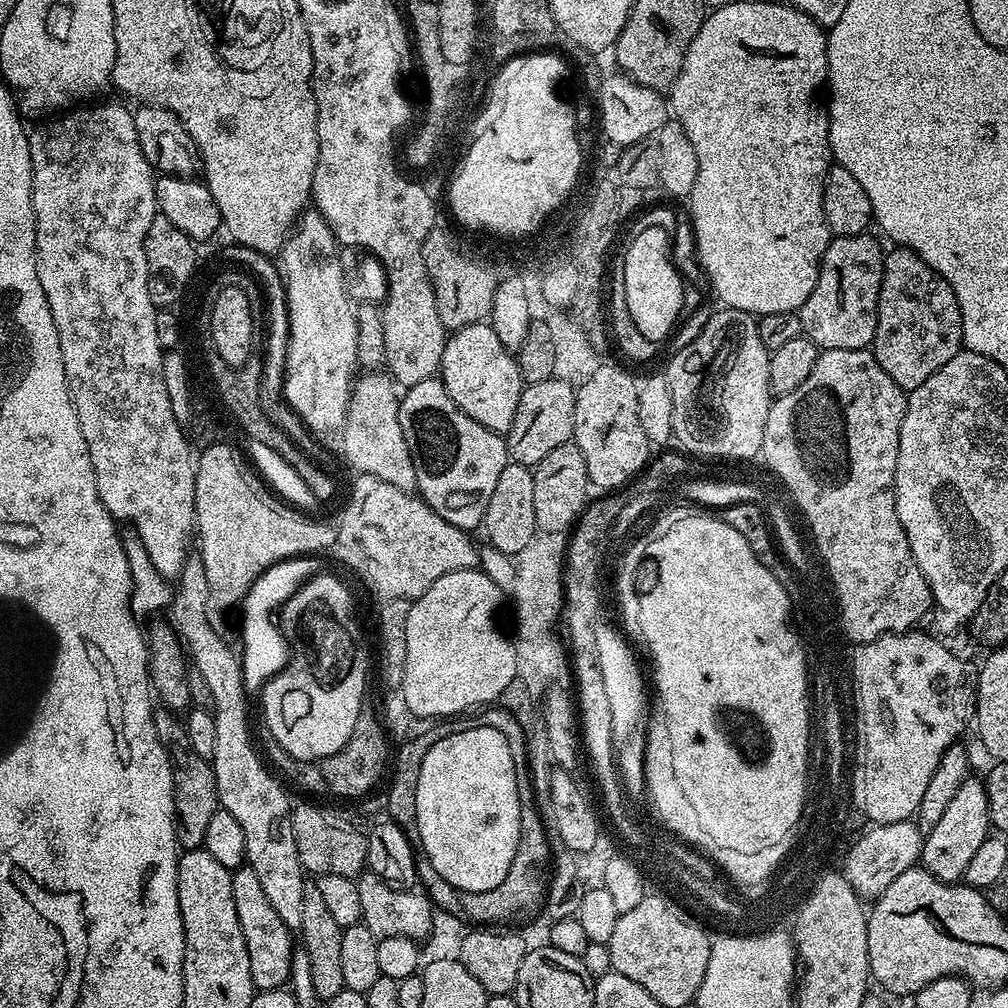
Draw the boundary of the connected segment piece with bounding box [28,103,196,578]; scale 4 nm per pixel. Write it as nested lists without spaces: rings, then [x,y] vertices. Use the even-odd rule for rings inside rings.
[[[96,104],[76,106],[55,118],[45,119],[28,132],[30,162],[32,163],[32,205],[36,223],[36,269],[38,282],[46,294],[50,314],[54,314],[54,326],[58,326],[58,342],[62,346],[62,362],[68,379],[68,389],[72,395],[72,405],[78,414],[78,426],[82,426],[82,438],[86,438],[86,450],[90,450],[90,462],[94,466],[94,478],[98,482],[98,494],[112,519],[121,525],[132,524],[131,531],[136,534],[146,548],[150,561],[158,574],[165,578],[179,577],[182,566],[190,555],[188,543],[193,543],[196,527],[196,460],[194,448],[185,435],[185,425],[174,414],[170,406],[170,394],[166,394],[166,382],[162,378],[165,349],[158,342],[154,318],[158,311],[150,302],[148,275],[146,274],[146,238],[150,222],[158,214],[156,206],[156,182],[154,169],[138,146],[138,134],[134,134],[134,118],[129,109],[120,104]]]

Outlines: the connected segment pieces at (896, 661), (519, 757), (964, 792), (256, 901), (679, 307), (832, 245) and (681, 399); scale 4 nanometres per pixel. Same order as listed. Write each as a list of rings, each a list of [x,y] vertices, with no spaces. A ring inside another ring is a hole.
[[[909,630],[902,633],[891,632],[888,636],[879,636],[877,640],[866,642],[867,647],[861,648],[857,653],[857,683],[860,687],[860,713],[854,716],[856,723],[856,761],[852,764],[852,774],[850,773],[851,803],[855,811],[865,820],[873,825],[889,824],[890,822],[902,822],[912,820],[920,811],[922,794],[926,794],[926,786],[930,783],[930,778],[934,778],[934,770],[938,770],[938,762],[942,762],[942,754],[950,745],[957,743],[961,739],[964,727],[973,723],[976,714],[976,685],[970,679],[968,672],[964,669],[964,664],[943,644],[940,640],[935,640],[932,636],[927,636],[921,630]]]
[[[504,710],[500,712],[498,721],[500,733],[506,738],[510,746],[510,758],[514,758],[514,770],[520,774],[516,777],[518,786],[518,802],[520,803],[520,841],[514,854],[514,862],[494,890],[485,892],[460,892],[458,906],[460,912],[473,925],[476,926],[520,926],[527,920],[532,920],[537,915],[541,915],[544,907],[544,897],[548,891],[548,881],[550,879],[550,865],[554,860],[554,848],[548,845],[548,836],[544,833],[544,820],[540,817],[540,812],[536,807],[536,788],[532,784],[531,775],[524,774],[529,771],[528,751],[524,745],[526,739],[526,728],[524,724],[514,722],[510,714]]]
[[[965,778],[958,786],[958,794],[947,804],[942,818],[926,833],[920,849],[922,867],[934,874],[945,884],[963,881],[966,866],[970,866],[970,858],[982,846],[984,839],[990,834],[988,818],[988,790],[983,779]]]
[[[241,866],[232,872],[232,889],[234,890],[234,910],[238,910],[238,922],[242,926],[242,934],[246,938],[246,950],[250,954],[250,978],[253,989],[269,992],[275,988],[283,988],[288,983],[290,962],[294,951],[293,929],[288,928],[282,918],[278,918],[274,906],[266,899],[262,890],[262,882],[258,882],[258,874],[247,866]]]
[[[651,226],[633,238],[626,252],[626,306],[630,306],[630,318],[634,318],[634,326],[642,330],[642,335],[657,342],[667,341],[672,336],[684,308],[684,284],[679,270],[668,257],[668,238],[668,230]]]
[[[872,234],[837,236],[829,239],[828,249],[820,263],[818,282],[810,298],[806,298],[806,302],[799,310],[800,321],[804,327],[803,335],[810,337],[817,348],[850,350],[851,348],[868,348],[871,345],[876,337],[876,311],[882,286],[885,255],[885,249],[880,249],[879,242],[872,237]]]
[[[721,307],[719,311],[716,310],[711,313],[705,328],[698,334],[695,340],[690,342],[684,349],[678,349],[671,353],[672,361],[668,364],[666,375],[668,385],[670,386],[670,398],[674,398],[674,426],[672,427],[672,435],[675,443],[680,443],[680,448],[685,453],[691,449],[696,449],[696,452],[728,453],[728,455],[732,456],[748,456],[748,453],[753,452],[753,449],[763,449],[764,447],[764,431],[766,430],[764,417],[765,413],[770,410],[774,399],[772,392],[768,389],[768,383],[770,382],[768,358],[770,354],[766,350],[766,346],[762,346],[762,338],[758,338],[757,317],[753,316],[750,312],[739,312],[733,308]]]

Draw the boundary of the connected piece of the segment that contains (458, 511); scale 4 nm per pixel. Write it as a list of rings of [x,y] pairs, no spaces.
[[[423,380],[399,397],[400,422],[413,458],[419,495],[446,522],[465,530],[479,529],[498,474],[510,463],[505,437],[474,422],[446,394],[444,381]]]

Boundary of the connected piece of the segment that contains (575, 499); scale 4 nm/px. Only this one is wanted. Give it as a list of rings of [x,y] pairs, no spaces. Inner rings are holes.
[[[574,442],[557,446],[542,458],[532,468],[534,478],[534,518],[536,526],[542,532],[567,533],[576,523],[576,519],[583,512],[585,504],[589,503],[588,471],[586,458],[582,458],[582,450]]]

